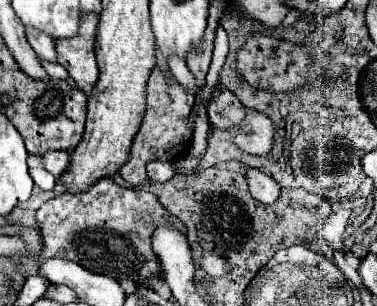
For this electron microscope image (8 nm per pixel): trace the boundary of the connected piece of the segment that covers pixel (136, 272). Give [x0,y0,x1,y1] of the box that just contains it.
[17,178,187,284]

